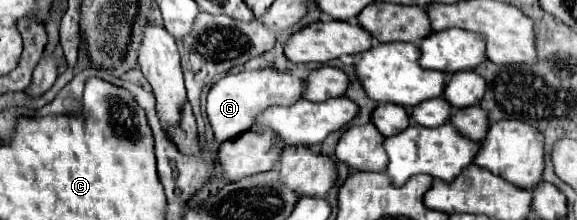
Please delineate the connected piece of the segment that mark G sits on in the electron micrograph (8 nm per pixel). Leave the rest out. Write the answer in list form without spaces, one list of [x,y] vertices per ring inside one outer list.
[[[264,68],[264,70],[250,70],[250,72],[238,72],[238,74],[228,74],[222,80],[218,80],[210,92],[208,92],[208,120],[212,124],[214,136],[218,142],[230,140],[240,136],[242,132],[250,130],[256,122],[256,116],[264,112],[268,106],[290,106],[302,100],[304,94],[304,80],[278,72],[274,68]]]

